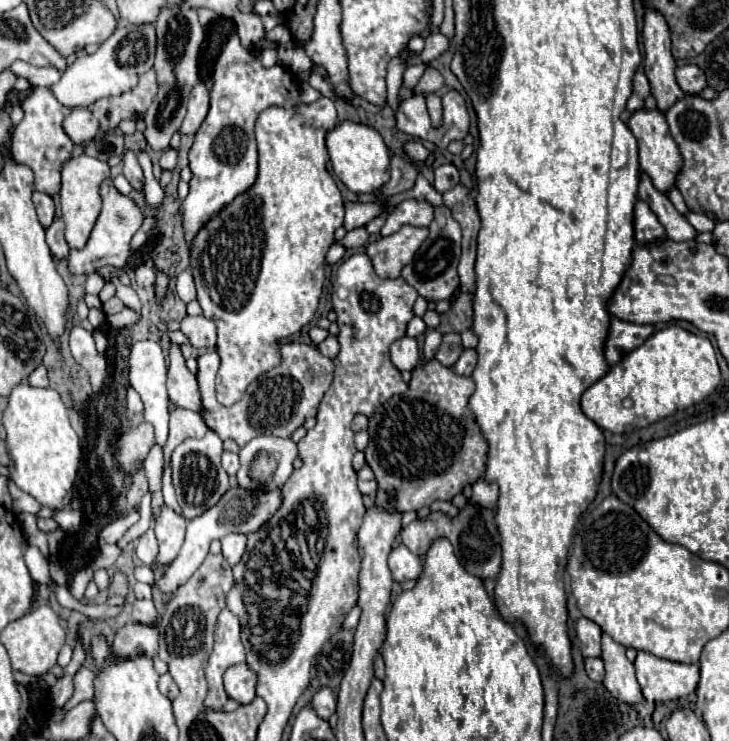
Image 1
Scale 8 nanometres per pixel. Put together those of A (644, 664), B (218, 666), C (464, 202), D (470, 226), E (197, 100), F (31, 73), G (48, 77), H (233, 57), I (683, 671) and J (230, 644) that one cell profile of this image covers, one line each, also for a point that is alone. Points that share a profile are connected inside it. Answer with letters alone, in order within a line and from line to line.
A I
B J
C D
E
F G
H

